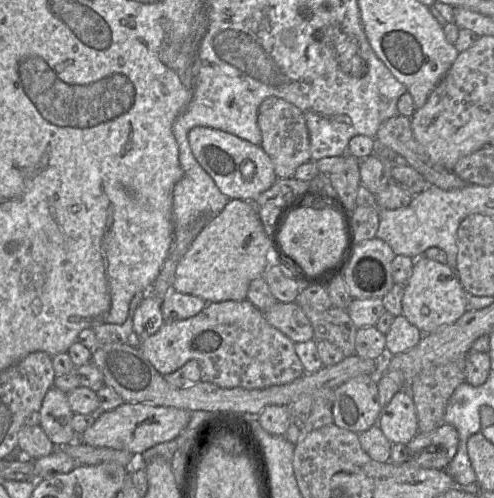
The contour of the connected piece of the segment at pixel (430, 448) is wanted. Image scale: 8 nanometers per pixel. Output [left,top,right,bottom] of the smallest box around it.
[407,423,458,469]

